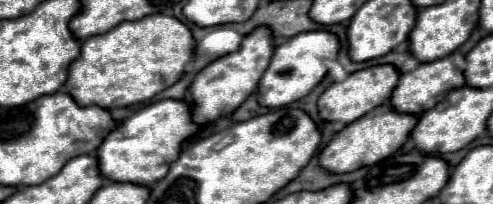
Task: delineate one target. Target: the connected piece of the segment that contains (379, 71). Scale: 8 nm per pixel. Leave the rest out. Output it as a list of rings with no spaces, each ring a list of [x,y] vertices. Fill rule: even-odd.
[[[380,64],[380,66],[370,66],[364,70],[358,70],[350,74],[344,82],[334,82],[318,100],[318,112],[322,120],[328,122],[344,122],[350,124],[376,106],[384,104],[390,100],[390,92],[394,92],[394,84],[398,84],[400,72],[392,64]]]

